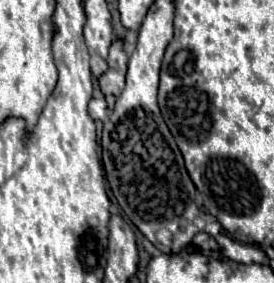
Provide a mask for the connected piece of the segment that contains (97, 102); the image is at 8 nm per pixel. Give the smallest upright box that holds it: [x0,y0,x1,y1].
[88,99,106,119]

